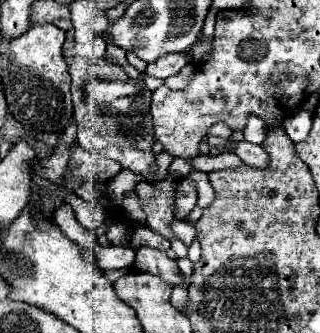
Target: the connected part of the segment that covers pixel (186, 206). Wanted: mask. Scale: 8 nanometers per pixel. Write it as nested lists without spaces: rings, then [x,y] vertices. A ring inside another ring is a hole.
[[[180,180],[176,186],[176,218],[186,218],[196,206],[196,188],[190,180]]]

